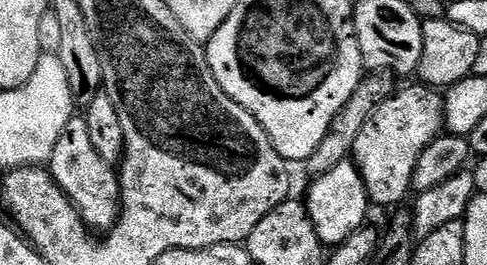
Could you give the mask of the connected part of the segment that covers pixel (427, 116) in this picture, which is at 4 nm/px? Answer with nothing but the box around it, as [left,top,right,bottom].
[352,84,444,206]

